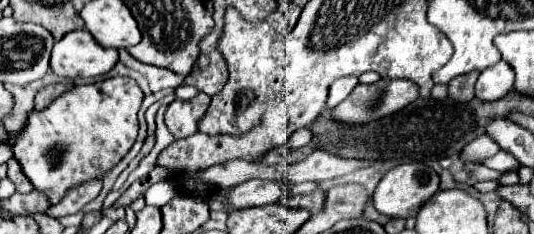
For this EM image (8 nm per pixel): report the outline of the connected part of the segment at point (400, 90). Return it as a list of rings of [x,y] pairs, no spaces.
[[[382,78],[376,84],[358,84],[356,90],[334,108],[334,116],[346,124],[362,124],[390,116],[420,96],[410,80]]]

